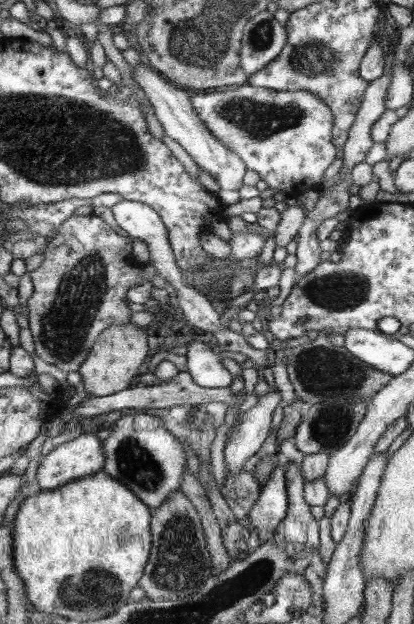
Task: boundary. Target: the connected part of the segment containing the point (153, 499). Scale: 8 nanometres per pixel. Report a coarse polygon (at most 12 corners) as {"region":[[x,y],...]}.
{"region":[[122,415],[104,471],[151,510],[181,489],[183,444],[160,417]]}

